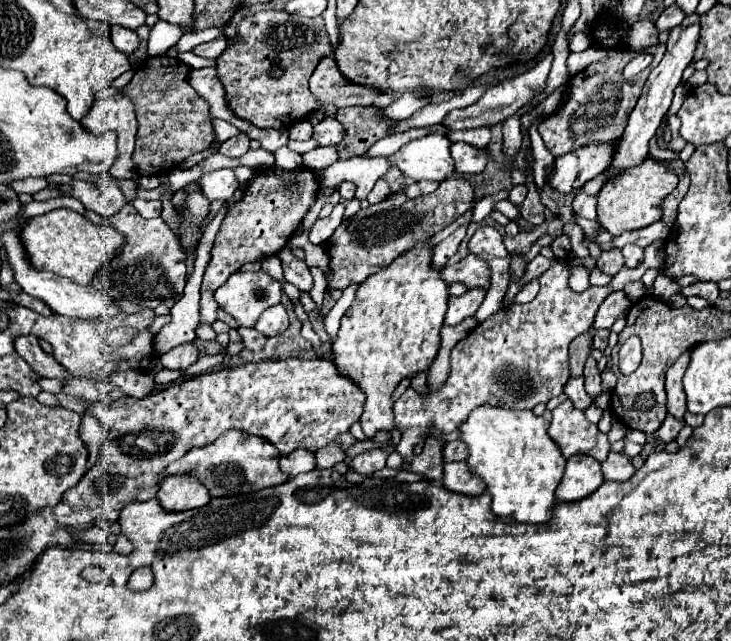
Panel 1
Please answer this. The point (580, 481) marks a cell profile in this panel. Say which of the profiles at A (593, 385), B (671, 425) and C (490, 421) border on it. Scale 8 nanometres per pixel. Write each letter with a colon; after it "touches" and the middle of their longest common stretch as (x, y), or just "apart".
A: apart
B: apart
C: touches (561, 481)

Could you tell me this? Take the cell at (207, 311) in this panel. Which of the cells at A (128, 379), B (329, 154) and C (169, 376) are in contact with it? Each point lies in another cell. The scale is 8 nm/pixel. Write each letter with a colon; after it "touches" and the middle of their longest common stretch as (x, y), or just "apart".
A: apart
B: touches (310, 168)
C: apart

